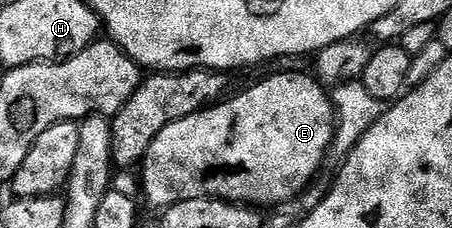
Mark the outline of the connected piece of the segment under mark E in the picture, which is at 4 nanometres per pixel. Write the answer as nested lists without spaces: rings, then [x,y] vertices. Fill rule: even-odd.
[[[310,72],[303,73],[271,73],[270,76],[264,77],[262,79],[256,80],[256,85],[251,85],[248,87],[244,93],[239,93],[234,97],[234,95],[228,96],[226,99],[220,100],[218,103],[202,109],[199,113],[194,113],[193,115],[189,115],[185,119],[181,119],[180,121],[174,121],[173,123],[169,123],[165,127],[165,131],[161,131],[161,135],[157,135],[157,139],[153,139],[153,143],[149,147],[149,151],[145,154],[141,162],[141,170],[143,169],[143,193],[147,196],[147,201],[152,205],[153,208],[159,209],[158,211],[166,210],[169,205],[176,205],[177,203],[181,203],[182,201],[188,201],[189,199],[201,199],[202,197],[213,197],[216,201],[229,201],[232,203],[242,203],[248,207],[264,207],[263,205],[279,205],[275,207],[283,207],[286,201],[294,202],[296,198],[298,198],[299,194],[303,192],[304,189],[307,188],[308,185],[311,184],[312,181],[315,180],[316,177],[319,176],[319,168],[323,166],[323,160],[325,159],[325,155],[327,154],[327,149],[331,146],[331,140],[333,139],[333,135],[335,134],[335,108],[331,106],[331,99],[328,93],[328,90],[324,88],[324,86],[320,85],[318,80]]]

